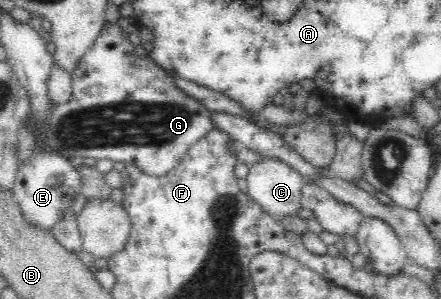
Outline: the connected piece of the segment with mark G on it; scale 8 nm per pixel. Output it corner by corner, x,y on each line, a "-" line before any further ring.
106,21
93,45
83,54
76,70
72,73
72,96
64,104
54,104
49,117
40,129
43,148
57,152
67,159
80,161
91,157
111,159
115,162
133,164
144,175
163,177
173,171
189,148
205,133
214,129
209,120
209,110
179,90
173,77
149,57
139,57
128,43
128,31
120,21

